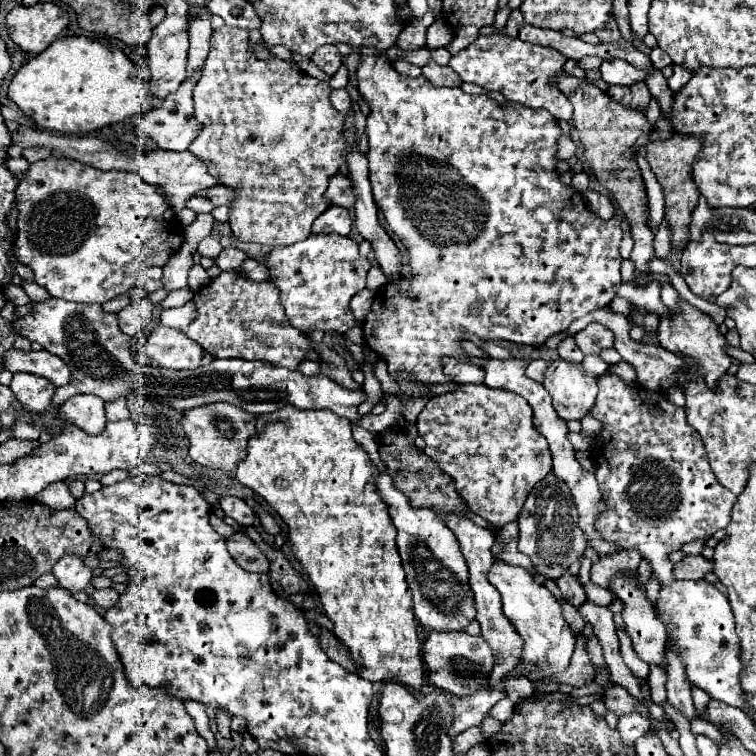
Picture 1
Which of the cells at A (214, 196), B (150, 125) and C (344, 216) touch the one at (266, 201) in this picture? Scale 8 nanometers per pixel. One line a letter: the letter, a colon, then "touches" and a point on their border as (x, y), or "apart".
A: touches (230, 188)
B: touches (193, 109)
C: touches (318, 216)

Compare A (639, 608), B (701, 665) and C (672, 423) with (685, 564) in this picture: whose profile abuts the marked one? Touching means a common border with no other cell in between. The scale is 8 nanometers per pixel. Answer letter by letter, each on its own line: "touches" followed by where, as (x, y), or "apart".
A: apart
B: touches (688, 579)
C: touches (671, 572)

